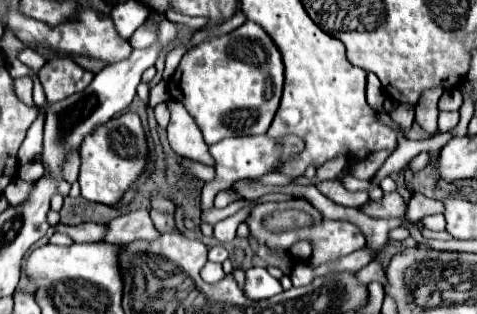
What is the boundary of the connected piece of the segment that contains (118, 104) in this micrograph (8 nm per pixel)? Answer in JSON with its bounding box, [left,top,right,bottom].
[43,19,177,179]

